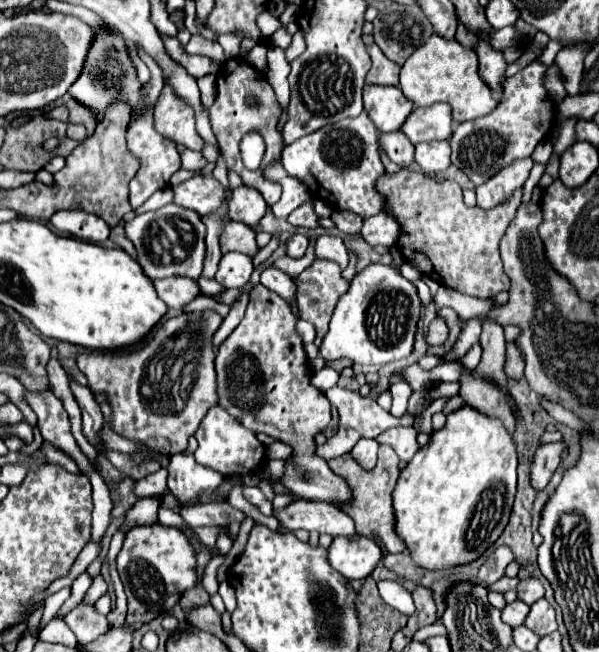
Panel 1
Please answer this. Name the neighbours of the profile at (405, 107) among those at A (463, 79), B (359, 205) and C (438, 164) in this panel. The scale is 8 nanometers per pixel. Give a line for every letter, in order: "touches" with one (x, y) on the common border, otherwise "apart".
A: touches (406, 96)
B: touches (372, 120)
C: apart

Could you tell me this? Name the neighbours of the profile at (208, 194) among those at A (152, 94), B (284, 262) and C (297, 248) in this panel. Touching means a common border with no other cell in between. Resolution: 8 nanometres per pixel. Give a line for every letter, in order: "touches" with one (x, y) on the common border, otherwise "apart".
A: apart
B: apart
C: apart

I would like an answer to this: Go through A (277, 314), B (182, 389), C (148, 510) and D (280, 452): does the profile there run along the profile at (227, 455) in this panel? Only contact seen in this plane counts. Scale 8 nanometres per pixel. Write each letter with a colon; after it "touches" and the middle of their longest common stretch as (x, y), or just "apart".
A: touches (236, 420)
B: touches (203, 418)
C: apart
D: touches (265, 453)

